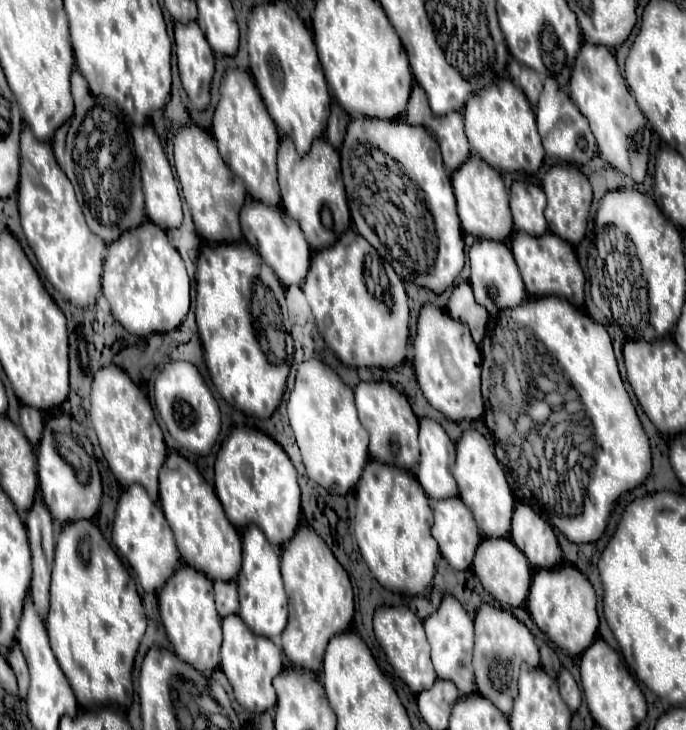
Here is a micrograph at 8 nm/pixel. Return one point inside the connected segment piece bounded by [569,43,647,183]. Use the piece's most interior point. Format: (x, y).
(597, 87)

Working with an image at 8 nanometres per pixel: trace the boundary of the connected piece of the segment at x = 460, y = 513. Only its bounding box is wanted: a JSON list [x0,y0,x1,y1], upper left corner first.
[431,497,481,571]

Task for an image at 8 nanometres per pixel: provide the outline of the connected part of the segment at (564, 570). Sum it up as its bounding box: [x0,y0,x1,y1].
[527,565,597,655]

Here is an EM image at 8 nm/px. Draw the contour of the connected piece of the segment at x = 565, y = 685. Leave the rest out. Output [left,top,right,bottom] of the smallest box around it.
[557,669,581,713]

